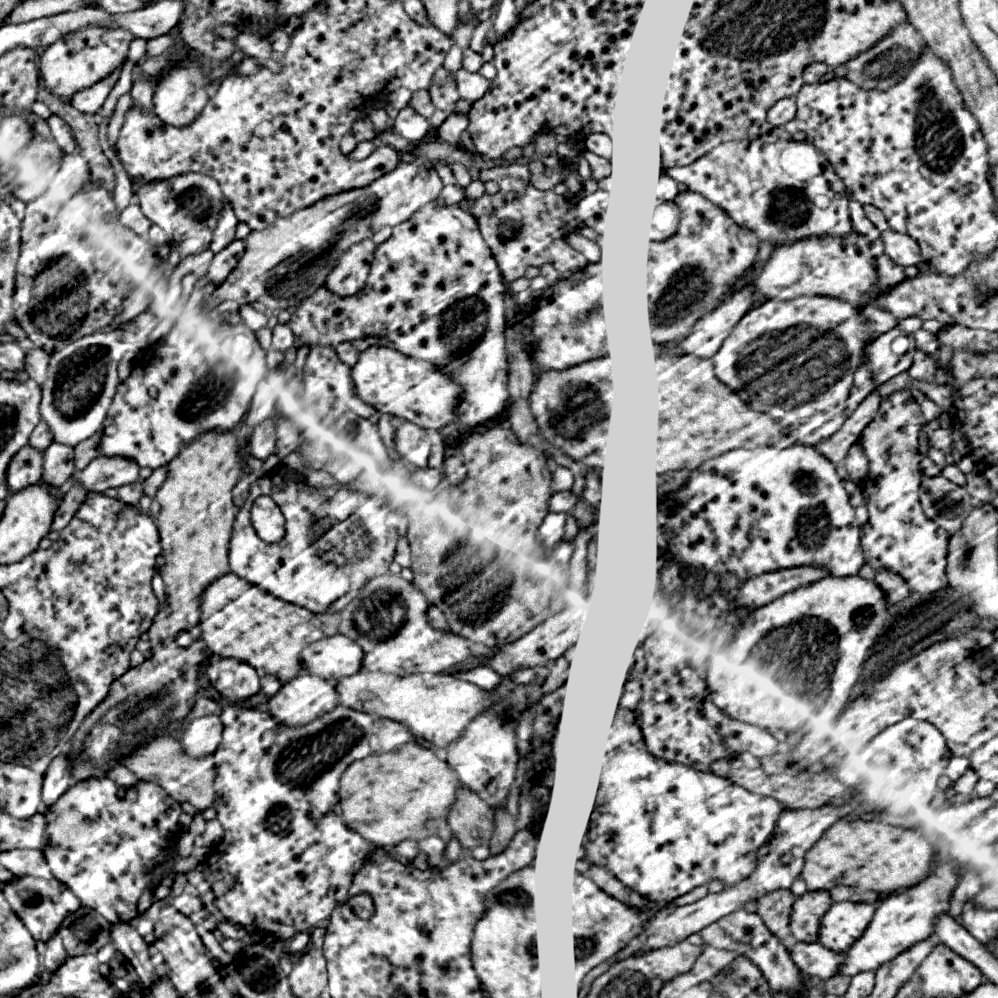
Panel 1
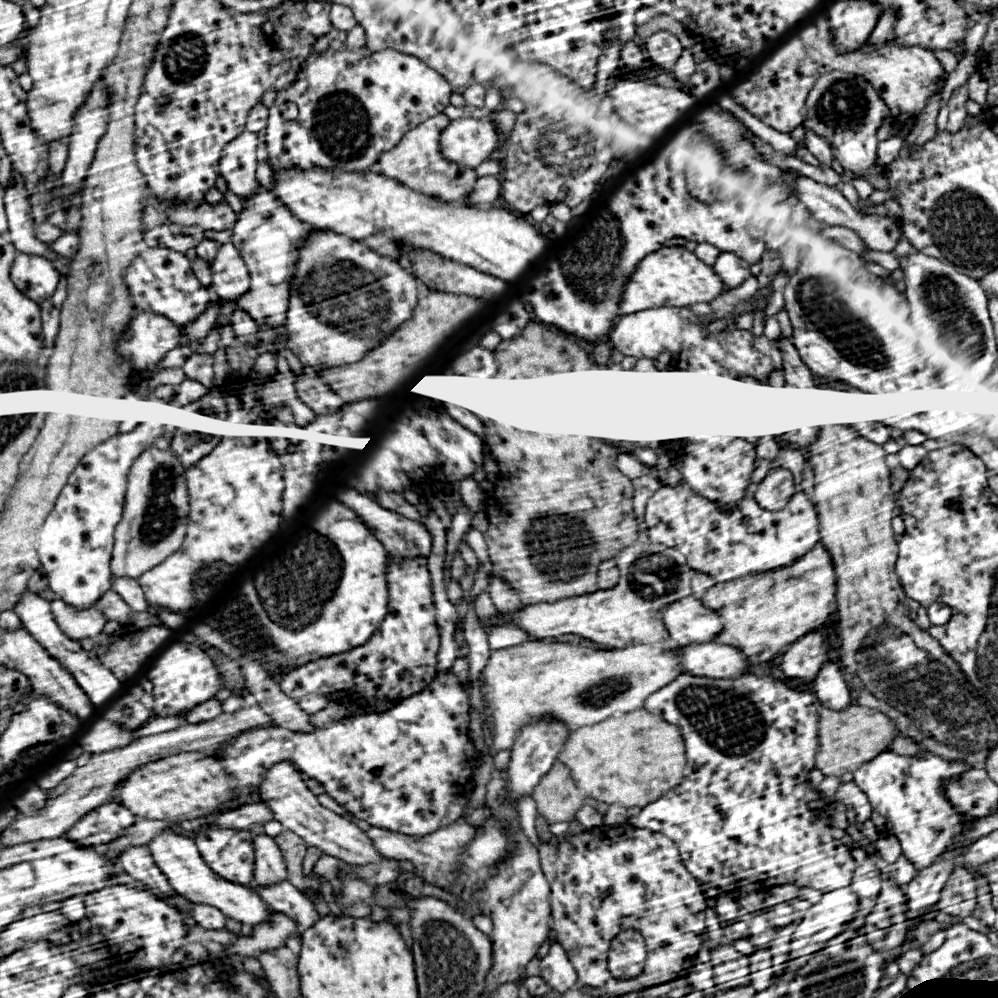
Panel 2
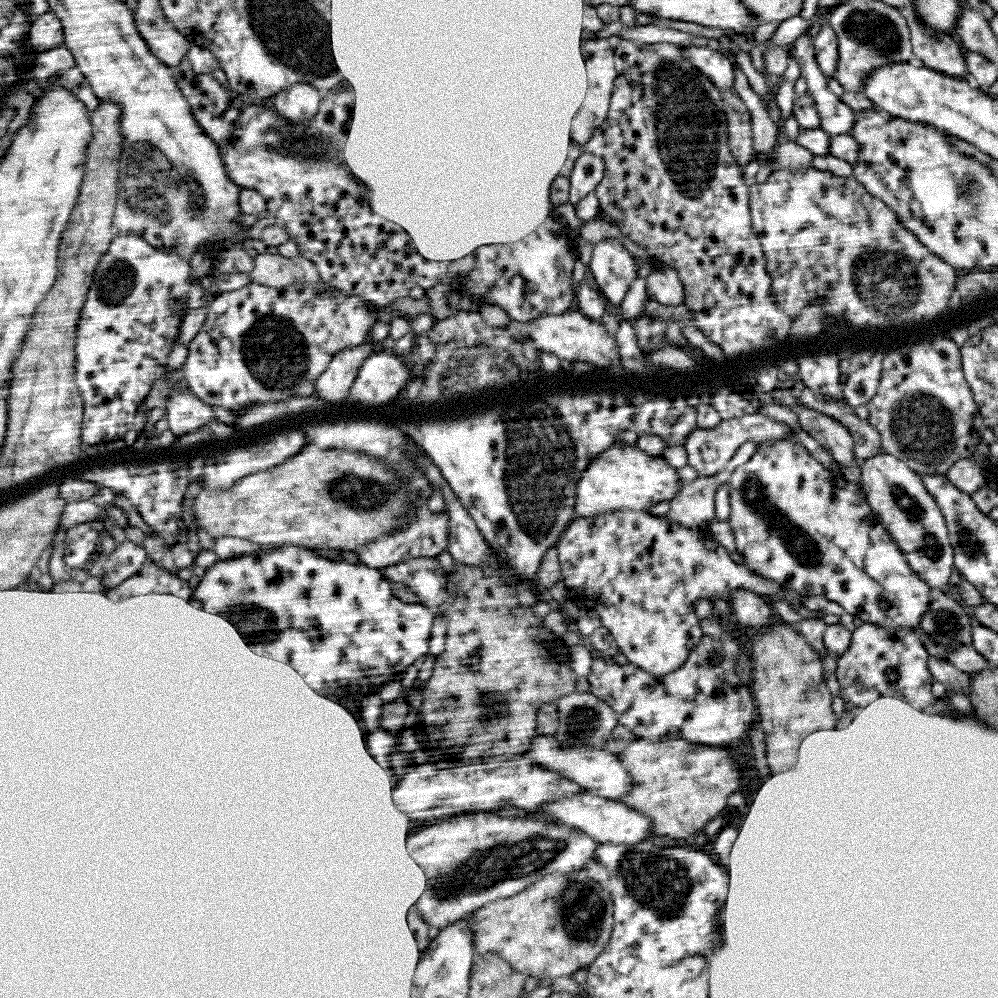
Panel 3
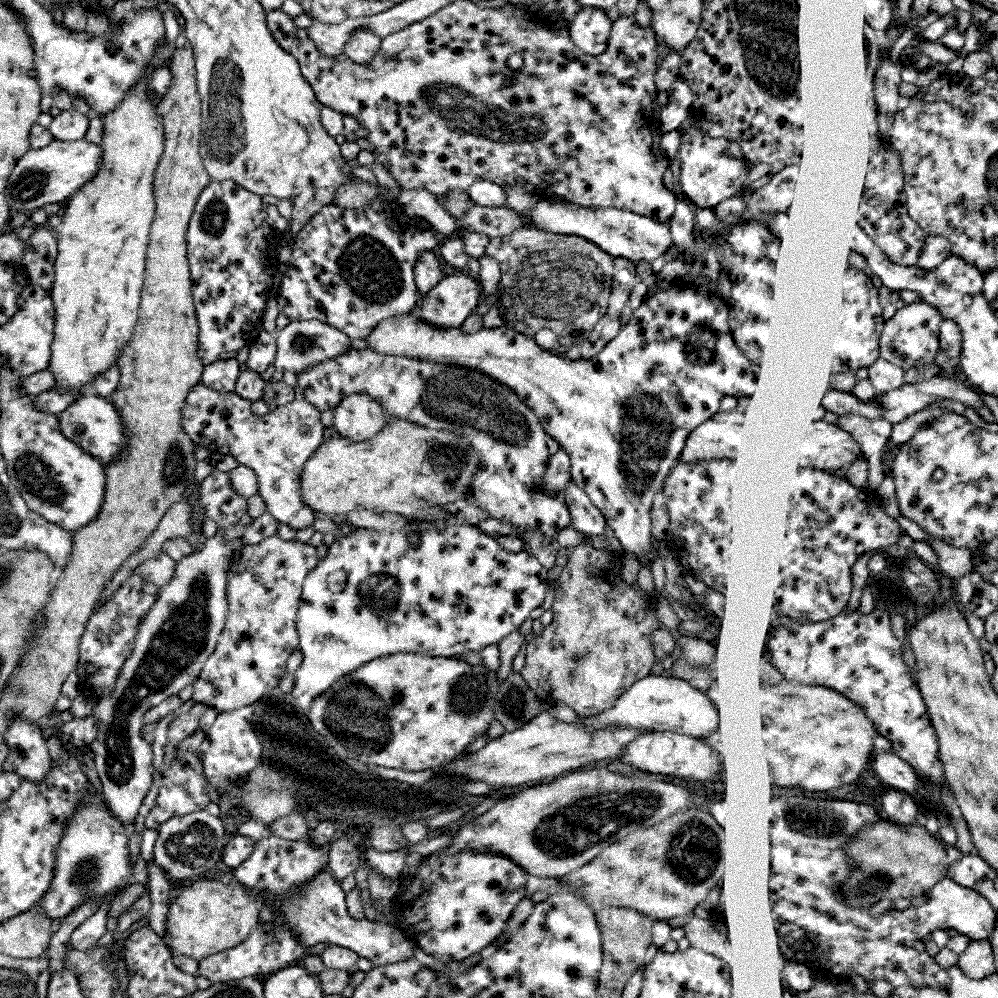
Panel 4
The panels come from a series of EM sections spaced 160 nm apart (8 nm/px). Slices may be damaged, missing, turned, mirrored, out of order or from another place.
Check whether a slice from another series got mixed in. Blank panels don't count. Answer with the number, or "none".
none

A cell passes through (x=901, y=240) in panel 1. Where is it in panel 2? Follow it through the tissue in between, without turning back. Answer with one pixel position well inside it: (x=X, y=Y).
(x=238, y=168)

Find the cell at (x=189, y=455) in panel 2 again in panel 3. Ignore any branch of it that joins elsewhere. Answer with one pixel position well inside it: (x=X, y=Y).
(x=130, y=559)

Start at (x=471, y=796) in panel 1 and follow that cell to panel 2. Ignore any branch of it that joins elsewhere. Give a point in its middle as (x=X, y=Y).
(x=556, y=798)

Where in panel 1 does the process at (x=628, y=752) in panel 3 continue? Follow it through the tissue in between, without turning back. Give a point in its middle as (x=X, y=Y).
(x=239, y=620)

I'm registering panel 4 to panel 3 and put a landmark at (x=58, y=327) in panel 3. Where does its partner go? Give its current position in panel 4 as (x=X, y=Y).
(x=163, y=259)

